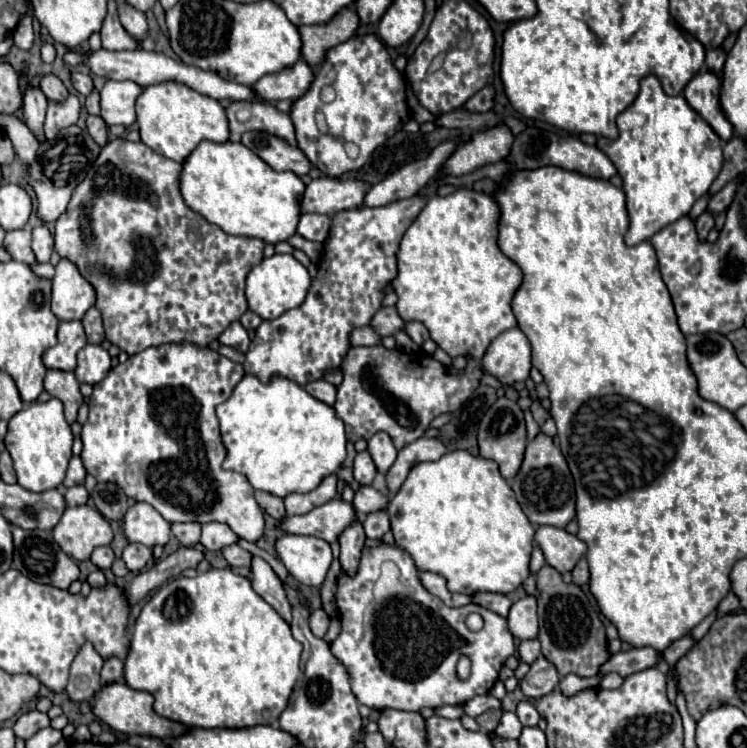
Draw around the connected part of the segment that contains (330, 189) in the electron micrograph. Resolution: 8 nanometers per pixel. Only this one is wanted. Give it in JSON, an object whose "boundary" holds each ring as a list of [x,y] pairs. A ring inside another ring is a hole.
{"boundary":[[[319,177],[307,181],[299,205],[301,213],[321,213],[333,217],[339,211],[359,207],[363,203],[365,193],[367,185],[361,181]]]}

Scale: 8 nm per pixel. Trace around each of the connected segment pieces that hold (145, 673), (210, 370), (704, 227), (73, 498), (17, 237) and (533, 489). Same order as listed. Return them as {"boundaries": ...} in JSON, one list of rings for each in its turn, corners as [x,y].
{"boundaries":[[[[229,567],[209,569],[193,579],[169,581],[145,603],[131,631],[125,683],[131,689],[149,691],[155,697],[155,713],[187,727],[277,727],[279,713],[287,707],[293,685],[301,675],[301,651],[303,645],[293,639],[289,623],[253,591],[247,577],[235,575]]],[[[161,345],[131,355],[93,387],[89,419],[81,431],[81,461],[87,473],[97,481],[117,483],[127,497],[149,503],[169,523],[223,521],[239,537],[257,541],[265,527],[263,511],[253,497],[253,487],[247,477],[223,469],[225,447],[215,415],[215,407],[231,395],[231,389],[239,383],[243,373],[239,363],[233,363],[211,349],[195,349],[195,345]]],[[[703,211],[703,213],[697,217],[697,221],[695,221],[695,229],[697,229],[697,235],[699,235],[701,241],[707,239],[707,235],[709,235],[713,223],[715,223],[715,217],[713,217],[709,211]]],[[[75,485],[71,489],[67,489],[65,493],[65,501],[67,501],[67,507],[77,507],[77,505],[85,505],[89,499],[89,493],[83,485]]],[[[15,229],[7,231],[3,247],[11,255],[11,259],[21,263],[35,263],[35,255],[31,253],[31,231],[29,229]]],[[[543,431],[527,443],[525,457],[519,473],[511,479],[511,489],[533,525],[555,525],[565,527],[571,519],[575,519],[575,487],[573,477],[569,473],[567,461],[561,449],[553,443],[549,435]]]]}

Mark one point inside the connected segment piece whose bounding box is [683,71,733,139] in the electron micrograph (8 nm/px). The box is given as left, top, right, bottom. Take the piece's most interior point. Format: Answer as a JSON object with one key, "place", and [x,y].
{"place":[702,92]}

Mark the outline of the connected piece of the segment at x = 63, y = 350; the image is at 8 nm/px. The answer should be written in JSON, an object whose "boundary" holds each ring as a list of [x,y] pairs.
{"boundary":[[[61,321],[57,329],[57,345],[43,353],[43,363],[47,369],[73,371],[77,361],[77,351],[87,343],[81,321]]]}

